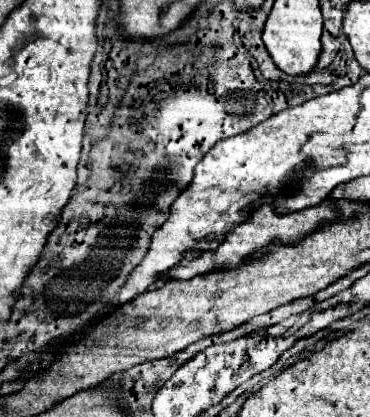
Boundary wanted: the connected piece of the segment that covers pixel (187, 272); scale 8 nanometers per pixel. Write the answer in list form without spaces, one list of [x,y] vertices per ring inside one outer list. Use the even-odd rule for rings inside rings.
[[[326,200],[314,208],[306,208],[302,212],[292,212],[286,216],[274,214],[270,206],[262,206],[258,208],[248,222],[234,226],[232,232],[226,236],[226,240],[216,248],[216,252],[204,252],[198,258],[178,264],[176,268],[172,268],[170,272],[166,272],[166,278],[178,278],[178,280],[190,280],[196,274],[206,274],[206,272],[214,272],[214,268],[232,268],[238,266],[242,260],[246,260],[246,256],[250,256],[250,252],[254,252],[254,248],[262,248],[262,244],[266,244],[266,240],[270,240],[270,236],[282,236],[282,240],[298,240],[298,232],[308,232],[310,228],[318,228],[318,220],[332,220],[336,216],[334,206]]]

